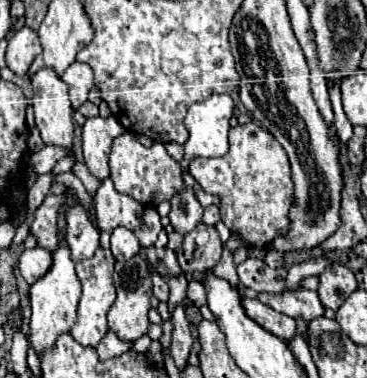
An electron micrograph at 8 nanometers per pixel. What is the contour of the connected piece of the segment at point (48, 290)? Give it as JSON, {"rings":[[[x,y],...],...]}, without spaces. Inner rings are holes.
{"rings":[[[65,188],[65,196],[67,196],[67,202],[61,204],[59,220],[57,220],[57,226],[61,230],[59,244],[51,252],[53,264],[47,270],[47,274],[31,286],[31,310],[33,310],[33,314],[31,314],[31,346],[35,348],[35,352],[41,352],[43,348],[51,348],[55,344],[55,338],[63,332],[69,332],[77,320],[75,312],[77,312],[77,302],[81,296],[81,284],[75,274],[75,262],[71,260],[69,244],[65,242],[65,226],[67,226],[67,212],[79,204],[79,198],[73,188]]]}

